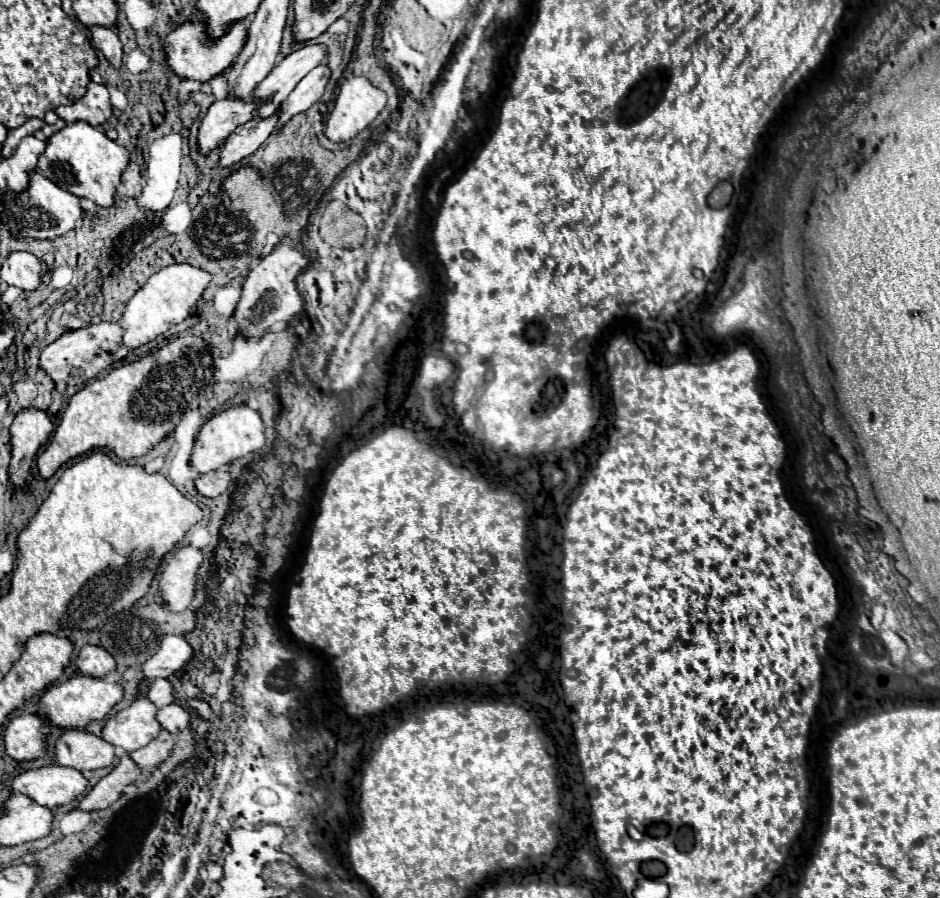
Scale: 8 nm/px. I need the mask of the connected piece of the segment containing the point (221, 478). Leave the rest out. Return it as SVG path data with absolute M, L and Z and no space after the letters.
M217 469L217 471L211 471L211 473L205 473L205 475L197 477L195 479L195 489L203 497L217 497L223 491L227 491L229 481L231 481L229 473L223 471L223 469Z

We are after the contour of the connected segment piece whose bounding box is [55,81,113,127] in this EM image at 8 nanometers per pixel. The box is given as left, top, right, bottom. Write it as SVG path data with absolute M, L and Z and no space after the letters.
M89 83L87 93L83 99L71 103L71 105L61 105L55 109L55 113L65 119L67 123L75 121L85 121L89 125L101 125L111 117L111 101L109 101L109 91L103 83Z

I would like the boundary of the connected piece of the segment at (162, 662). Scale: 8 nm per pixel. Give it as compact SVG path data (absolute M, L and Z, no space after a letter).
M167 635L161 639L161 645L155 655L143 663L143 675L149 679L169 677L179 671L193 655L191 645L179 635Z

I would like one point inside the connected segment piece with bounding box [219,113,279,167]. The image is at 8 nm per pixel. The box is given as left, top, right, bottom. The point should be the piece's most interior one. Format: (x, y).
(248, 138)

